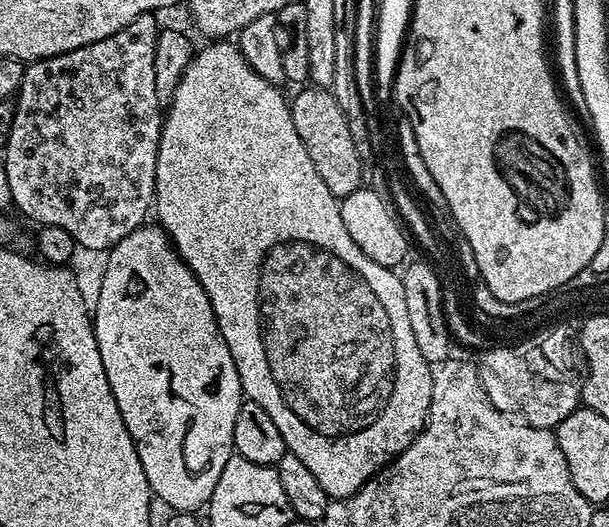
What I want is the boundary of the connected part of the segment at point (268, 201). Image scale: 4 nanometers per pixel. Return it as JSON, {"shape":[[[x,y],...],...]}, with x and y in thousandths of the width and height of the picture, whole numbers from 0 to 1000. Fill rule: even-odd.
{"shape":[[[350,76],[330,101],[327,95],[317,106],[302,129],[299,150],[268,216],[269,239],[263,250],[256,311],[253,412],[282,455],[292,486],[312,507],[325,537],[332,537],[332,552],[338,552],[345,583],[351,583],[361,634],[371,658],[378,658],[384,696],[391,696],[399,751],[424,765],[424,772],[432,772],[443,786],[443,797],[463,824],[468,854],[496,871],[498,882],[516,901],[516,909],[522,909],[539,945],[557,947],[588,934],[616,898],[667,856],[667,848],[673,848],[678,833],[696,816],[709,763],[713,700],[700,681],[693,681],[693,666],[686,666],[686,651],[680,645],[673,598],[667,598],[667,560],[658,520],[594,484],[588,461],[575,454],[575,438],[568,438],[568,423],[562,423],[558,381],[545,368],[542,355],[529,347],[516,309],[509,309],[509,294],[502,294],[502,279],[496,279],[496,264],[489,264],[489,249],[483,243],[475,186],[466,186],[453,169],[458,167],[448,156],[430,150],[430,142],[415,135],[379,76]]]}

